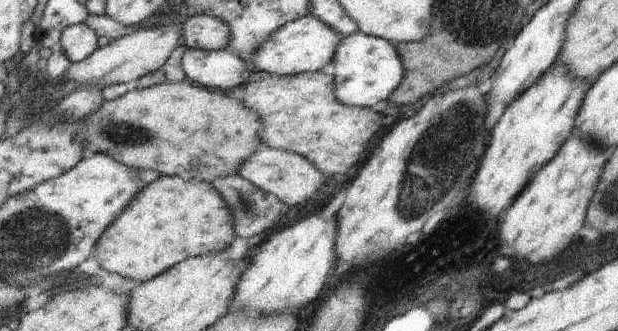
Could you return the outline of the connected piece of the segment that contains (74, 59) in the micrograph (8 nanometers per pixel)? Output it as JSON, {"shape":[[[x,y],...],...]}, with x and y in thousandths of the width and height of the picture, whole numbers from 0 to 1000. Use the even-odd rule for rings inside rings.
{"shape":[[[141,69],[112,79],[100,100],[97,136],[117,190],[134,187],[160,145],[160,109]]]}

